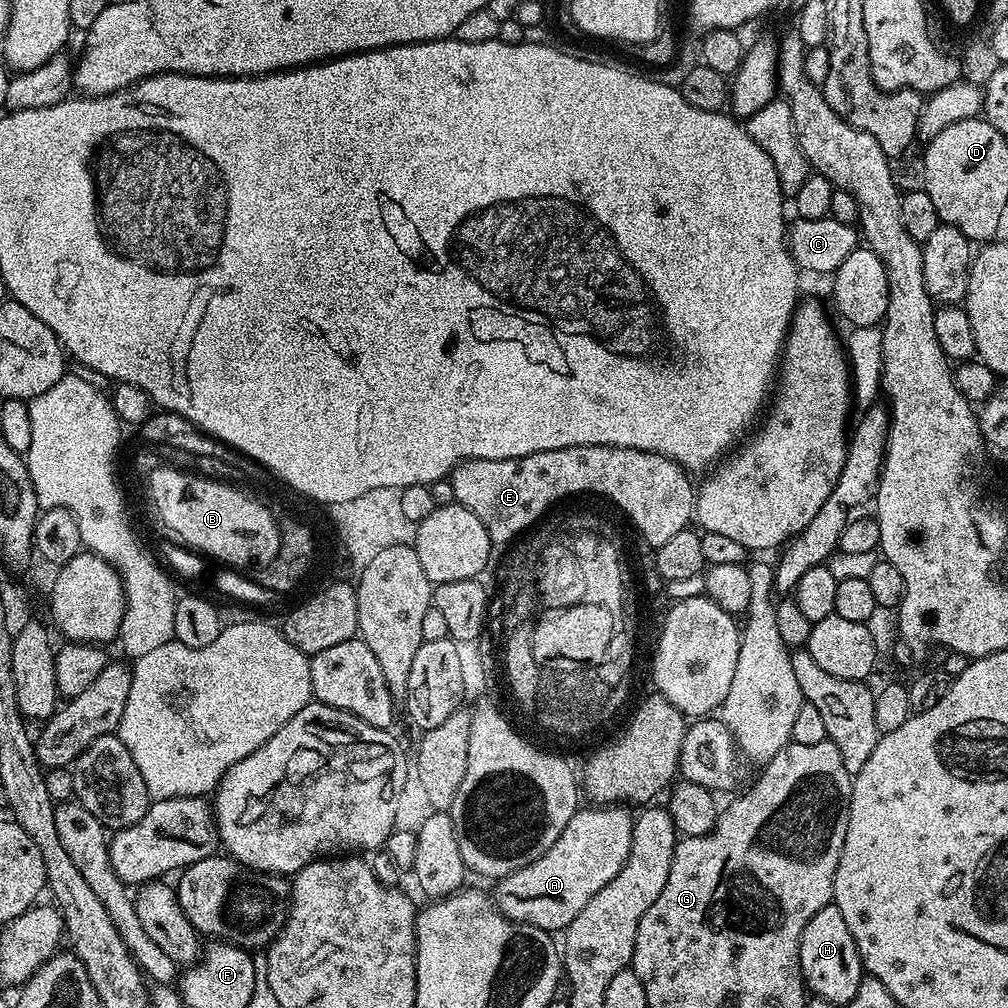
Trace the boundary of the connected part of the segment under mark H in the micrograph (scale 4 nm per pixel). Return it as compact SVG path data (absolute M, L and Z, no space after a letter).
M835 902L818 910L818 914L806 922L800 939L800 969L807 991L813 997L842 1006L858 994L858 986L865 975L864 965L860 962L860 951L850 934L850 926L846 926L846 918L842 918L842 910L838 910Z

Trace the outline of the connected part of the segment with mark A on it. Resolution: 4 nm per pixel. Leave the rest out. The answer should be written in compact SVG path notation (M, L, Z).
M620 804L588 807L592 808L581 807L566 822L558 842L542 858L495 881L494 903L503 916L520 924L532 924L544 932L563 933L582 914L582 906L622 870L630 854L633 813Z

